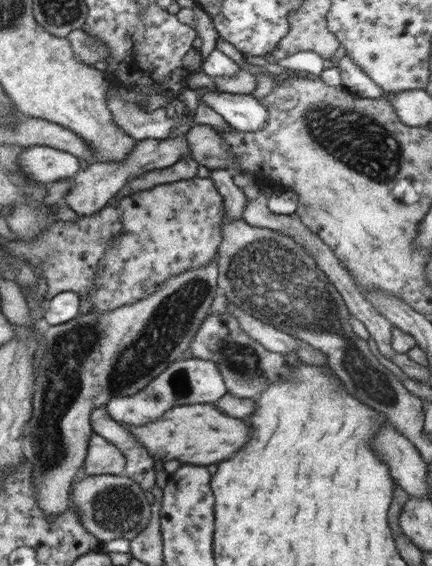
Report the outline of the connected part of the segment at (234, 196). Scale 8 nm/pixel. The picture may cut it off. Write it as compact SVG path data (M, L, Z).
M213 169L204 173L213 180L214 185L218 187L219 194L223 197L226 218L241 220L248 198L245 197L245 193L233 183L232 176L229 172L221 169Z

